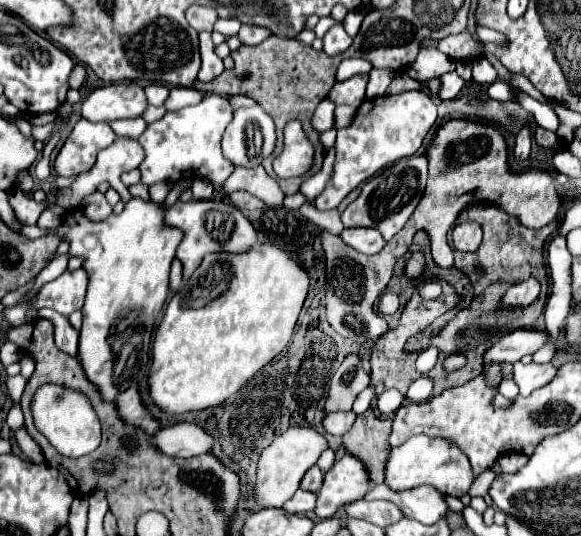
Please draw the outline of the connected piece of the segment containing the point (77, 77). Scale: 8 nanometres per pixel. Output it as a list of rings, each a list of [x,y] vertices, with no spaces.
[[[77,62],[77,64],[75,64],[75,68],[73,68],[73,72],[71,72],[69,86],[71,86],[71,88],[81,88],[81,84],[85,82],[85,76],[87,76],[87,72],[85,72],[85,66]]]

